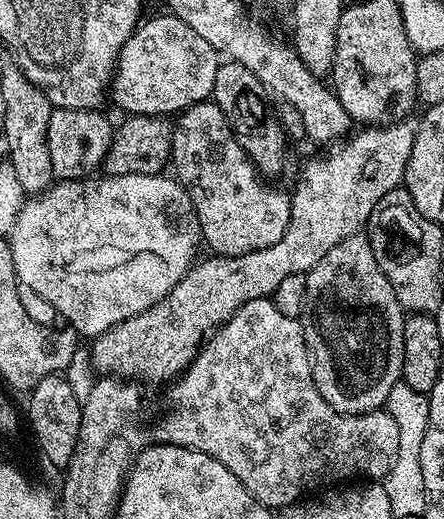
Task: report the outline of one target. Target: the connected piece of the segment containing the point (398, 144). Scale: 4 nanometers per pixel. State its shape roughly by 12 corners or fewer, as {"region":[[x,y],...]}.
{"region":[[416,123],[309,159],[289,228],[207,256],[92,341],[94,369],[158,384],[249,300],[366,227],[400,189]]}

